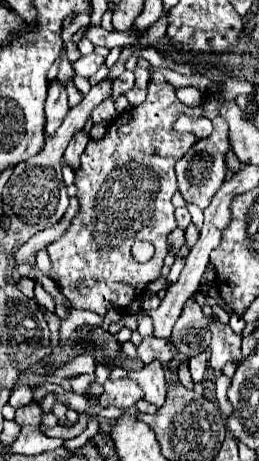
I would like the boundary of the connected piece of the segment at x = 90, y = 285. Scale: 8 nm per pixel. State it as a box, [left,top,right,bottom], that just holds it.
[47,72,203,314]

